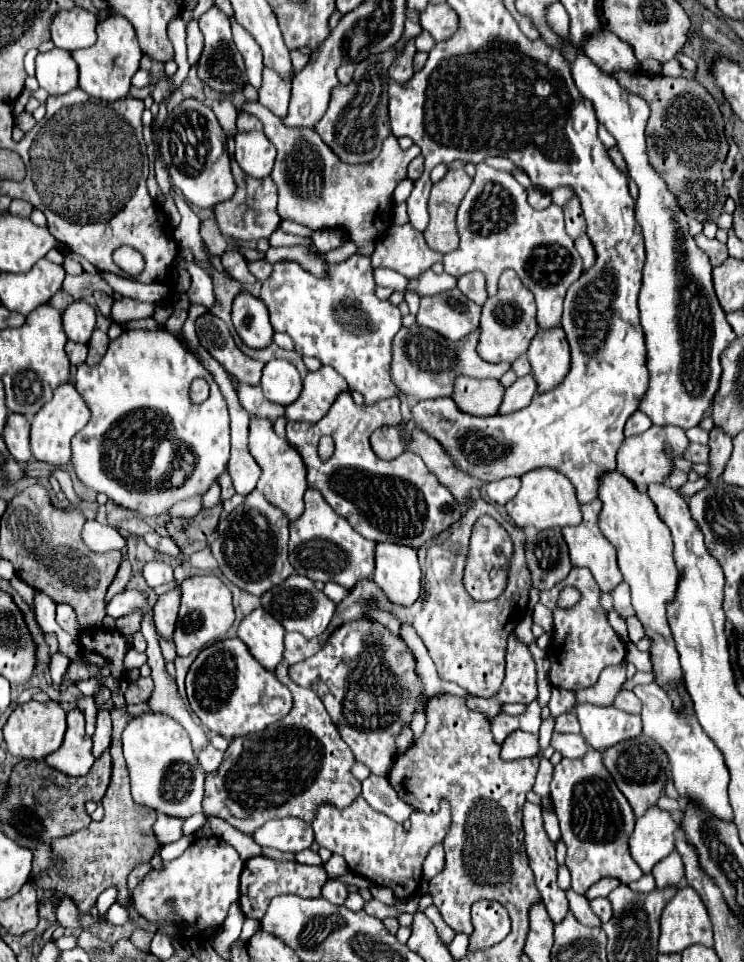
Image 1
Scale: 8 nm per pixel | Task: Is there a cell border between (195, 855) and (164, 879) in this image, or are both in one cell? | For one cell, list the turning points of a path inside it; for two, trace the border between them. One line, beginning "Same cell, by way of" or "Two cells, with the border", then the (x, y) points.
Same cell, by way of (182, 867)

